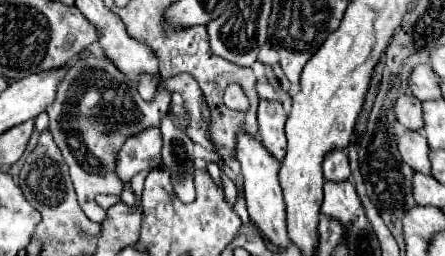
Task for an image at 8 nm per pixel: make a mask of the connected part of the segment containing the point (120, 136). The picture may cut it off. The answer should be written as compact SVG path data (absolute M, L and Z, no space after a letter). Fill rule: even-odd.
M89 50L83 52L81 60L67 72L57 90L57 100L47 108L49 128L63 152L65 162L75 184L79 204L89 220L101 224L107 218L106 211L95 202L97 194L121 196L123 180L115 172L115 158L123 148L123 142L139 130L159 126L159 118L167 114L171 96L163 90L157 92L153 102L145 102L137 92L137 82L125 78L105 58L93 56ZM71 134L77 138L79 148L71 148Z

